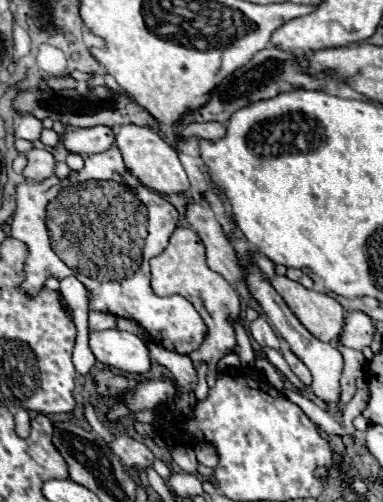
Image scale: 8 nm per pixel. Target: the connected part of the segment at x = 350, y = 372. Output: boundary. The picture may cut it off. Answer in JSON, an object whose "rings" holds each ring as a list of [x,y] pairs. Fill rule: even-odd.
{"rings":[[[335,344],[335,348],[341,352],[345,360],[343,374],[341,374],[341,404],[347,404],[355,394],[355,380],[361,378],[367,370],[367,360],[359,350],[353,350],[341,344]]]}

